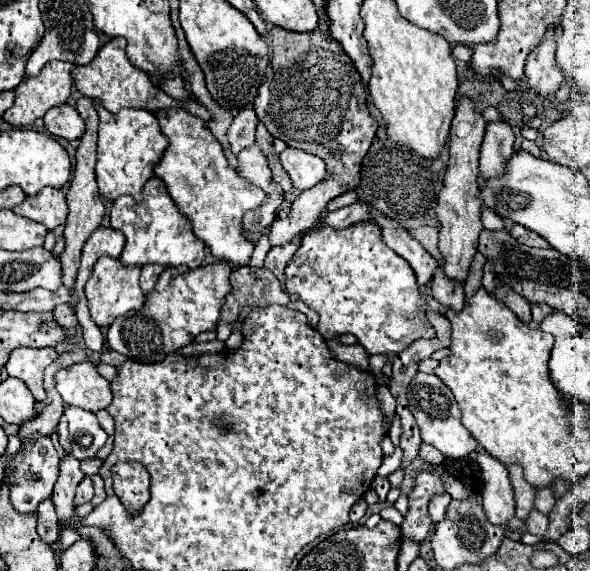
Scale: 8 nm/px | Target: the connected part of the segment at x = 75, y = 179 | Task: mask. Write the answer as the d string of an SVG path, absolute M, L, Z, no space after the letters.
M86 97L78 99L76 109L84 117L84 121L86 121L86 133L80 139L80 147L76 151L74 175L72 175L72 181L70 181L70 187L68 187L68 193L66 193L70 213L68 213L66 229L64 229L66 247L64 247L62 255L60 255L60 263L62 263L62 285L66 289L72 289L72 285L76 281L76 273L78 273L78 267L80 267L80 253L82 253L84 243L100 227L100 223L104 219L104 213L106 213L104 203L102 203L100 193L98 193L98 187L96 187L96 173L94 173L94 169L96 169L96 139L98 139L98 123L100 123L100 117L96 113L96 107L94 107L94 101L92 99L86 99Z

